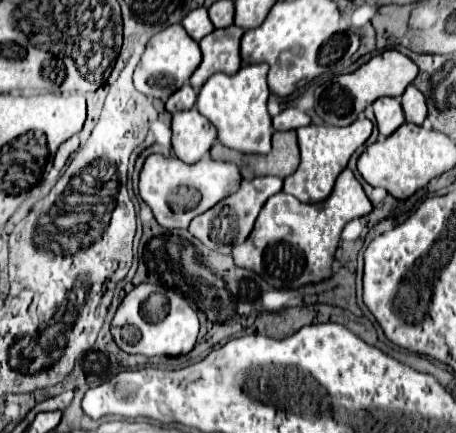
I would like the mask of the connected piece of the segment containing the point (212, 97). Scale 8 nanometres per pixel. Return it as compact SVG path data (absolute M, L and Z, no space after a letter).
M244 65L236 75L214 73L198 93L198 111L216 127L218 141L240 153L266 155L270 151L270 139L274 133L270 115L266 111L268 85L266 85L268 65Z

